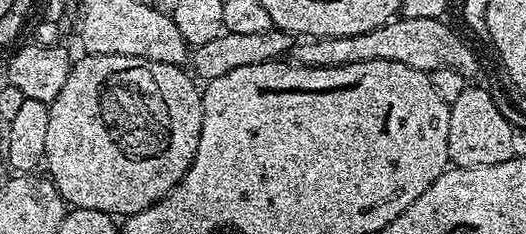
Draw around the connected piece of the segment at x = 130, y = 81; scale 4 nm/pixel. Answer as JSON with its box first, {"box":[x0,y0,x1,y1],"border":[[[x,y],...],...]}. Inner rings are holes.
{"box":[43,54,204,217],"border":[[[85,54],[83,58],[77,58],[73,62],[70,73],[66,77],[66,85],[62,85],[62,93],[58,93],[58,97],[54,97],[54,101],[48,109],[50,125],[46,129],[46,153],[43,162],[43,166],[48,167],[47,178],[51,179],[58,189],[61,199],[69,208],[98,209],[113,217],[136,215],[142,209],[157,203],[167,191],[173,191],[181,177],[188,172],[188,166],[194,161],[194,153],[198,149],[198,137],[202,133],[204,101],[201,88],[199,86],[196,88],[197,80],[184,67],[175,67],[129,55]]]}

